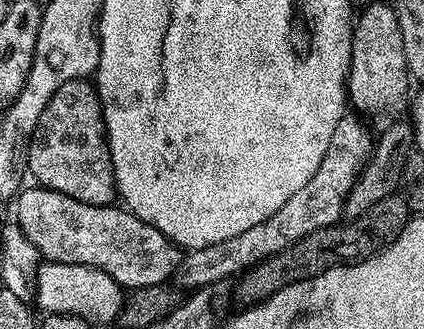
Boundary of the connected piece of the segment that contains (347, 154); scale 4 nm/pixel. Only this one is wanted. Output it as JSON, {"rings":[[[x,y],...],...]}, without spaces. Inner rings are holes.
{"rings":[[[342,117],[339,126],[335,126],[335,134],[331,134],[331,143],[327,146],[327,154],[323,154],[323,162],[319,162],[319,170],[315,170],[314,176],[296,194],[291,194],[291,198],[287,198],[287,202],[283,202],[275,214],[265,216],[259,226],[249,226],[243,230],[243,234],[235,234],[235,238],[227,238],[223,242],[217,240],[215,246],[186,251],[181,257],[181,264],[173,272],[172,283],[177,283],[174,285],[181,290],[217,286],[220,280],[238,277],[268,256],[274,256],[279,250],[287,250],[287,246],[307,238],[307,234],[332,228],[338,223],[343,216],[345,198],[368,164],[375,147],[374,133],[368,127],[365,129],[360,119],[350,118]]]}

